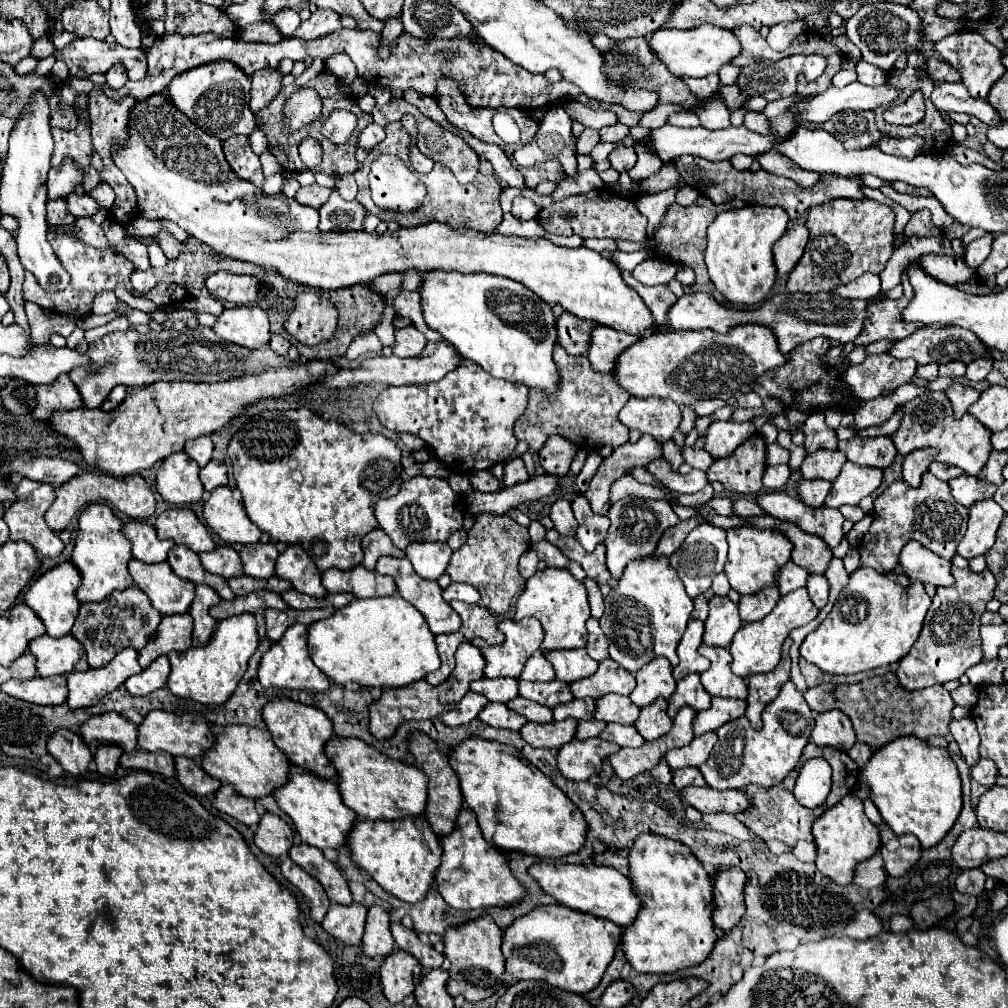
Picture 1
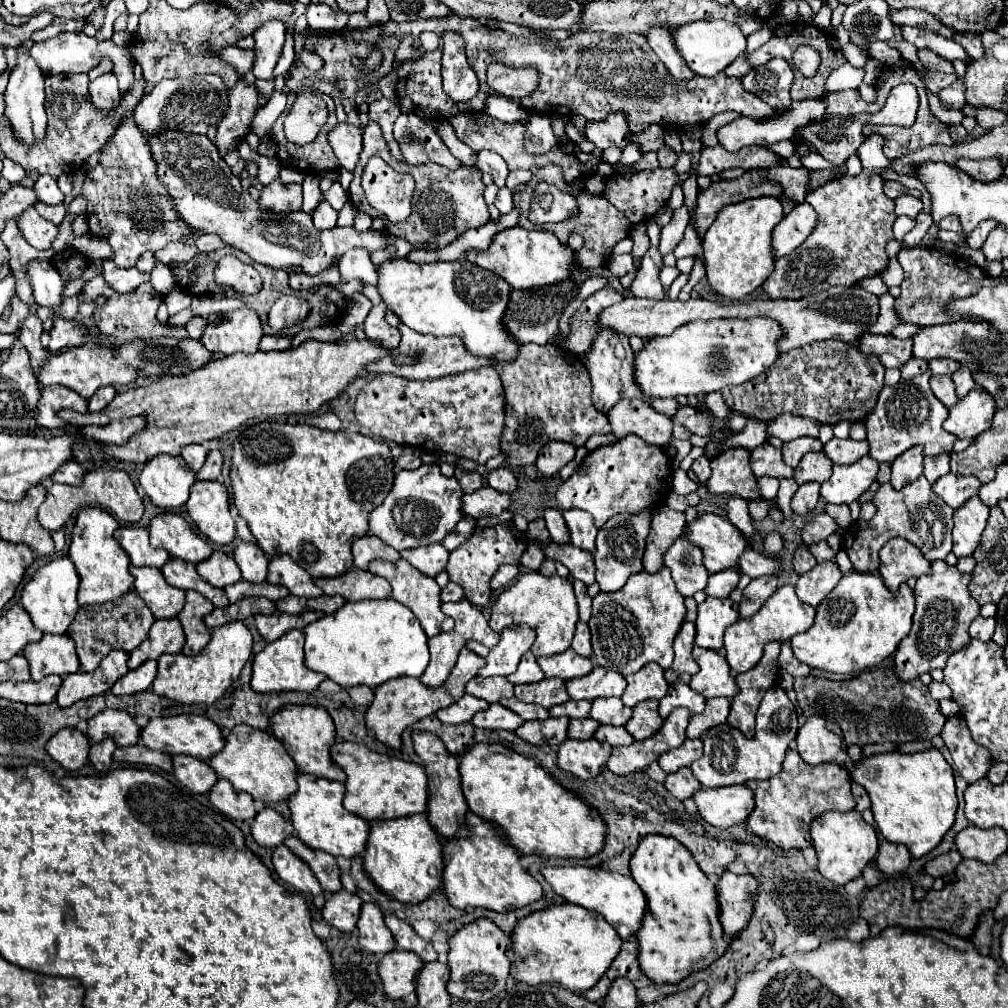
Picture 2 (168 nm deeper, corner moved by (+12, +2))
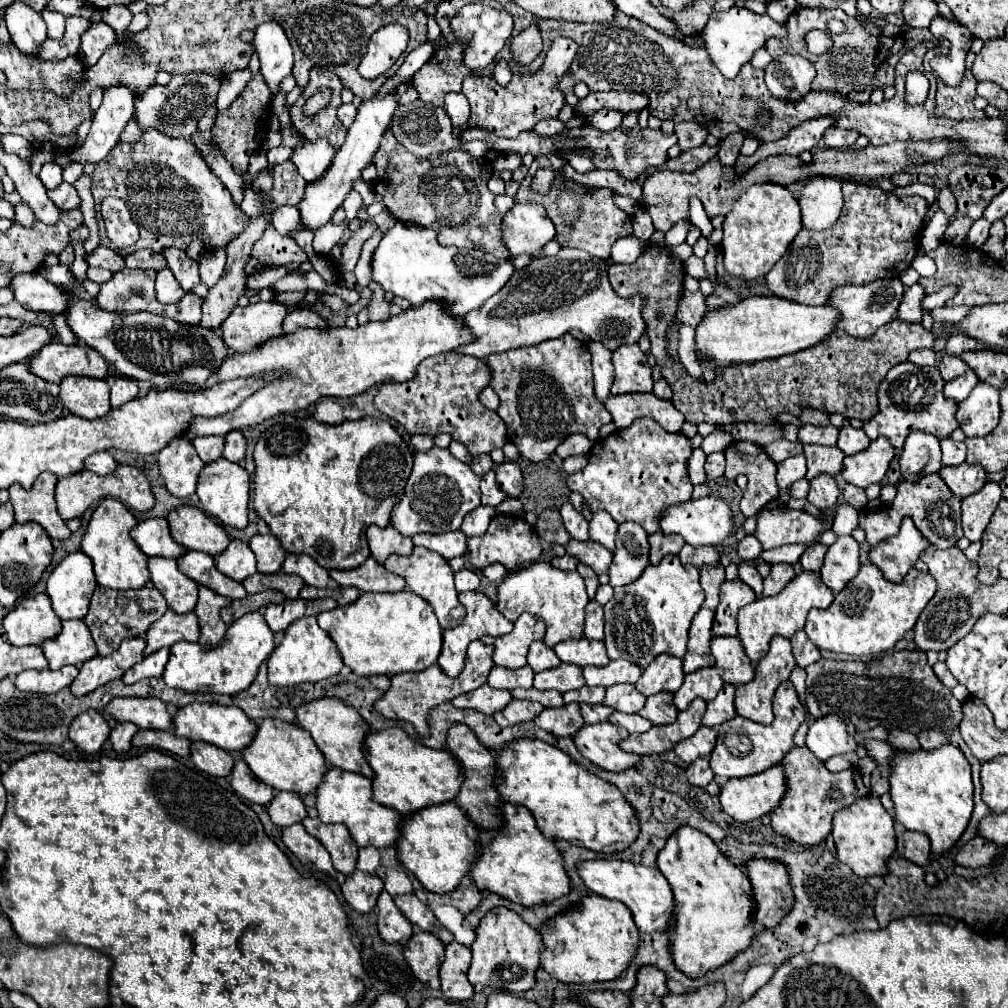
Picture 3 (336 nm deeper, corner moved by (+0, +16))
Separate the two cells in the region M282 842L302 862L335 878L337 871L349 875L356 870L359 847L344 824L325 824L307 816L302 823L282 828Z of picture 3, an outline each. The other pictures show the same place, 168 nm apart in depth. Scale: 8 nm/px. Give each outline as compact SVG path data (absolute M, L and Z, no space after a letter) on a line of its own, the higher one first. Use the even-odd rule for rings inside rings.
M307 816L302 826L325 846L336 871L349 875L356 870L359 847L344 824L325 824Z
M302 823L282 828L282 842L302 862L313 866L317 871L335 878L337 871L333 867L331 856L317 837L311 836Z

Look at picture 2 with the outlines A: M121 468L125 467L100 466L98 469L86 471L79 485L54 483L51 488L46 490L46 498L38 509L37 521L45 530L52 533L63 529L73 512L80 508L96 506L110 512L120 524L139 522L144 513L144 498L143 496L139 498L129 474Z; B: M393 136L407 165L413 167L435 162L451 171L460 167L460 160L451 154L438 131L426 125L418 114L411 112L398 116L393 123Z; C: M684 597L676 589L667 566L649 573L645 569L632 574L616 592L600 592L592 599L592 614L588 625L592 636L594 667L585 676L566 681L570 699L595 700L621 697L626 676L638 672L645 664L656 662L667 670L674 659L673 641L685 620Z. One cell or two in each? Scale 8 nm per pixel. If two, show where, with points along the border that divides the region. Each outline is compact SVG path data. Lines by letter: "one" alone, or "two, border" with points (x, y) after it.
A: one
B: one
C: two, border (594, 665), (604, 665), (618, 671), (625, 677)

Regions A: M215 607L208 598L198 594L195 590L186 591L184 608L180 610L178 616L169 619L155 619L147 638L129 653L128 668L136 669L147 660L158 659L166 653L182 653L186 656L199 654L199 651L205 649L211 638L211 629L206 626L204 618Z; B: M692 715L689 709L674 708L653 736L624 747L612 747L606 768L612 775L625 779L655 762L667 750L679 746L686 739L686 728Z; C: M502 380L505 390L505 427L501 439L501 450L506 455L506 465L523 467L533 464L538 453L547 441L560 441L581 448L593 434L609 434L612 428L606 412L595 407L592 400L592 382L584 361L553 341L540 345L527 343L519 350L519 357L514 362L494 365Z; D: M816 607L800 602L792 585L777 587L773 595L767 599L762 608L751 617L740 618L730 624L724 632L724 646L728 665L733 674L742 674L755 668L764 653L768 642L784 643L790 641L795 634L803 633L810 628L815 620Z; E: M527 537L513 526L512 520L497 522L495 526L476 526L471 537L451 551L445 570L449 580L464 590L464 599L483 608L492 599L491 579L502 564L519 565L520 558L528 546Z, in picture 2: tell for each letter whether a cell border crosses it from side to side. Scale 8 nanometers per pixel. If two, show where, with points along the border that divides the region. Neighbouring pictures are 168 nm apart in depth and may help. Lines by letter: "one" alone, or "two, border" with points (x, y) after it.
A: two, border (176, 616), (184, 633), (185, 639), (181, 648), (182, 652)
B: one
C: one
D: one
E: one

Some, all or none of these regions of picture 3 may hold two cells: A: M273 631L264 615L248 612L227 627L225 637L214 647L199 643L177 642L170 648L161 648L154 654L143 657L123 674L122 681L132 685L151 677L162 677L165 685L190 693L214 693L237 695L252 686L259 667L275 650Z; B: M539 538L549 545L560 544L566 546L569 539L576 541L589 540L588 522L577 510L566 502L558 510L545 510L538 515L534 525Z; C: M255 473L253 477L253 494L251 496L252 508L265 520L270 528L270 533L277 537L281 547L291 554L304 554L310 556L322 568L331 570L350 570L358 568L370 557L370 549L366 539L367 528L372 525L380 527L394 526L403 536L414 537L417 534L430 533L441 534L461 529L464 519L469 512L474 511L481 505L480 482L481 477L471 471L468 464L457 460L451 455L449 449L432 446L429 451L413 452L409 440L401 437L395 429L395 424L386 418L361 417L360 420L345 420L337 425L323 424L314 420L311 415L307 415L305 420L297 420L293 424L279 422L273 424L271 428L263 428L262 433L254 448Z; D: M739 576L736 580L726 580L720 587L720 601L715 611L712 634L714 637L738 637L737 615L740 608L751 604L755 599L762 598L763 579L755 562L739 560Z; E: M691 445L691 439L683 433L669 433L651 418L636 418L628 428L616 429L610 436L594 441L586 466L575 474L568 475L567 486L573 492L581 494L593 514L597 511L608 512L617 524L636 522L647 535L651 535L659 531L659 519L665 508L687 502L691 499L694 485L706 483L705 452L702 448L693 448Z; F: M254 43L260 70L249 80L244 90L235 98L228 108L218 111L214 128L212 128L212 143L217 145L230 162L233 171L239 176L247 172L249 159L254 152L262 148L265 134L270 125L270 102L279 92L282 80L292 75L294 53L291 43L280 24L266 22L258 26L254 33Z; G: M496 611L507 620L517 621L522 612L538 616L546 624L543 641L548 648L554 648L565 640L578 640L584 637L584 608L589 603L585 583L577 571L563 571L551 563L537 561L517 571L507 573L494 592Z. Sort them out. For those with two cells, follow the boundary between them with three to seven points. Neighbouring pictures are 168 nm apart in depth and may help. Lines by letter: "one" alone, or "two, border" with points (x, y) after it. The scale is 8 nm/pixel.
A: two, border (170, 648), (166, 662), (162, 676)
B: two, border (558, 511), (564, 527), (571, 538)
C: two, border (414, 452), (413, 465), (406, 480), (403, 493), (391, 511), (392, 524)
D: two, border (738, 578), (750, 587), (757, 598)
E: two, border (693, 448), (686, 463), (688, 478), (693, 485)
F: two, border (259, 72), (270, 92), (270, 101)
G: one

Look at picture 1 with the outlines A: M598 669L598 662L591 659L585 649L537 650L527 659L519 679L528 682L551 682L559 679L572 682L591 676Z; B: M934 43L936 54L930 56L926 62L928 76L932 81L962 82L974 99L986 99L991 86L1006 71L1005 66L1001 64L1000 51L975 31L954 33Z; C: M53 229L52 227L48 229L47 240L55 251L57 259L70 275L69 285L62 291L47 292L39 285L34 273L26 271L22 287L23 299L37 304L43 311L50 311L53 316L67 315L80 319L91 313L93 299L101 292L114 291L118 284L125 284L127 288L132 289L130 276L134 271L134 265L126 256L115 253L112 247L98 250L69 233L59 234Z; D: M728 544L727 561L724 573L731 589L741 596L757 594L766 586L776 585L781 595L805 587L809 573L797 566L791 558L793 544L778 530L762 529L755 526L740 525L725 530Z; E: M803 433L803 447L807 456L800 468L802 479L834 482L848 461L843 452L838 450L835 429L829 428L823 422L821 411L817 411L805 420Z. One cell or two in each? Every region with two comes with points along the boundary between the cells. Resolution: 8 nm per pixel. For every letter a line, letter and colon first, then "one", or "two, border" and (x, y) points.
A: two, border (544, 651), (544, 657), (550, 663), (555, 678)
B: two, border (935, 54), (952, 65), (959, 73), (962, 81)
C: one
D: two, border (791, 560), (789, 559), (775, 573), (776, 584)
E: two, border (837, 449), (822, 448), (807, 455)

